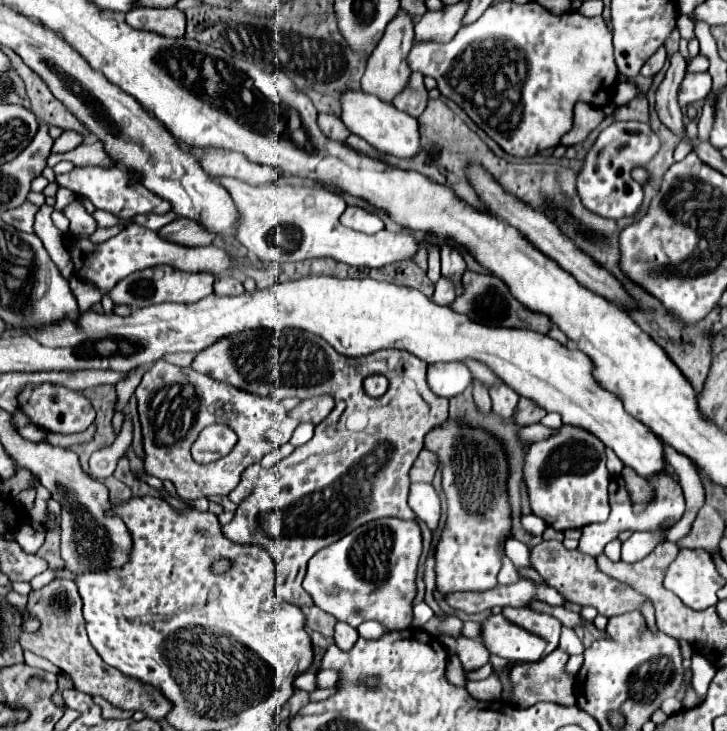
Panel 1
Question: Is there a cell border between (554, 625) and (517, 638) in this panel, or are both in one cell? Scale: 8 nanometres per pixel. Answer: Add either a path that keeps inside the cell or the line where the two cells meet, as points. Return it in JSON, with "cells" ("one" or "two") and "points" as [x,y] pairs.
{"cells":"two","points":[[502,613],[516,626],[534,633],[545,640],[543,657]]}

